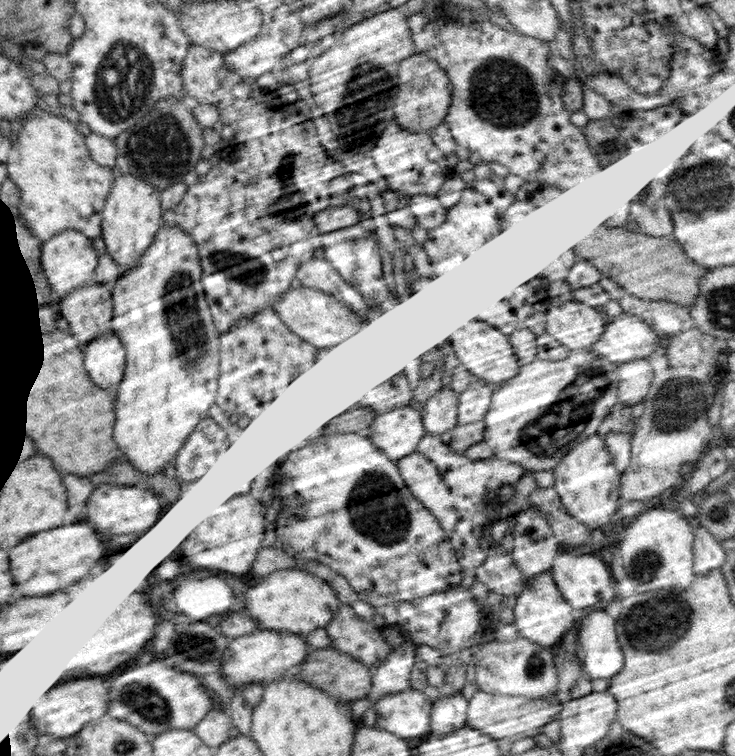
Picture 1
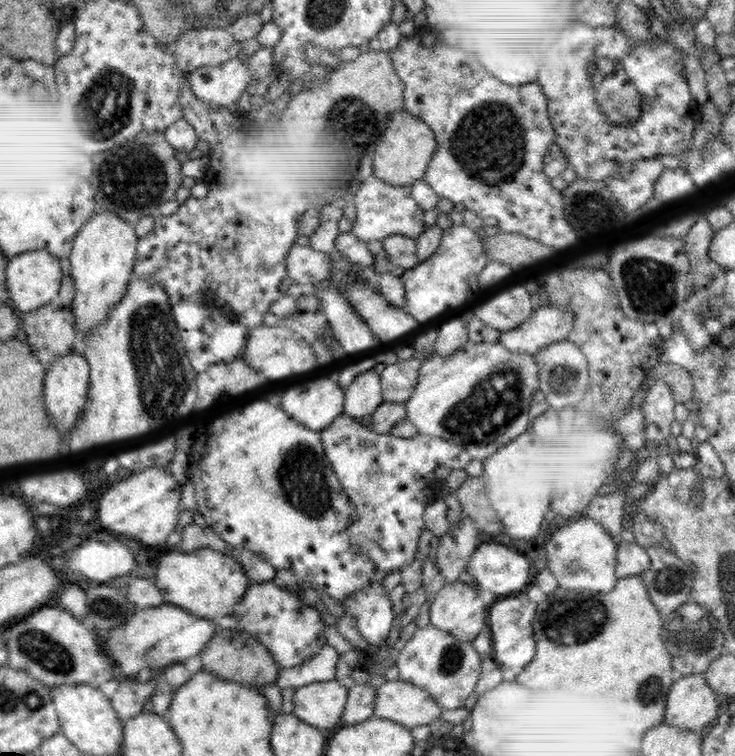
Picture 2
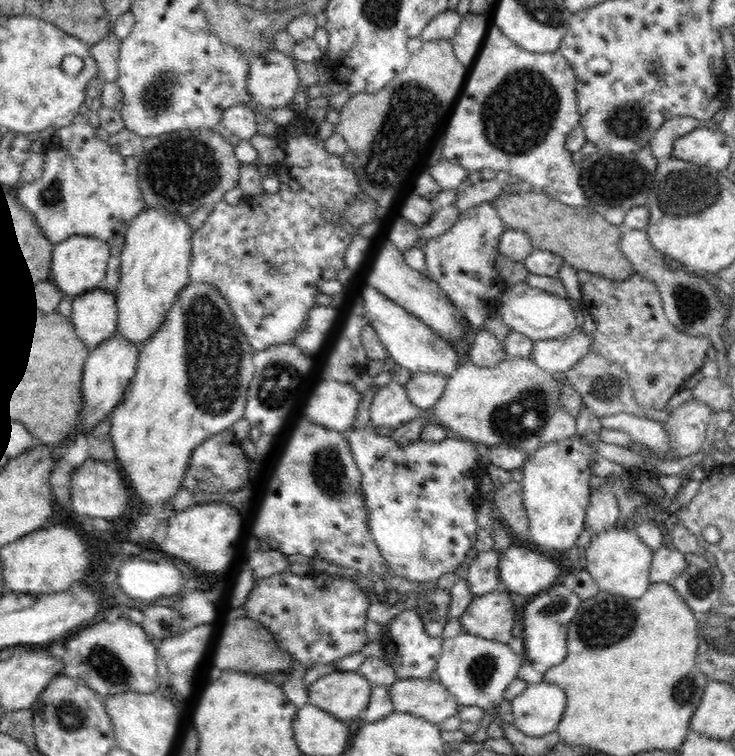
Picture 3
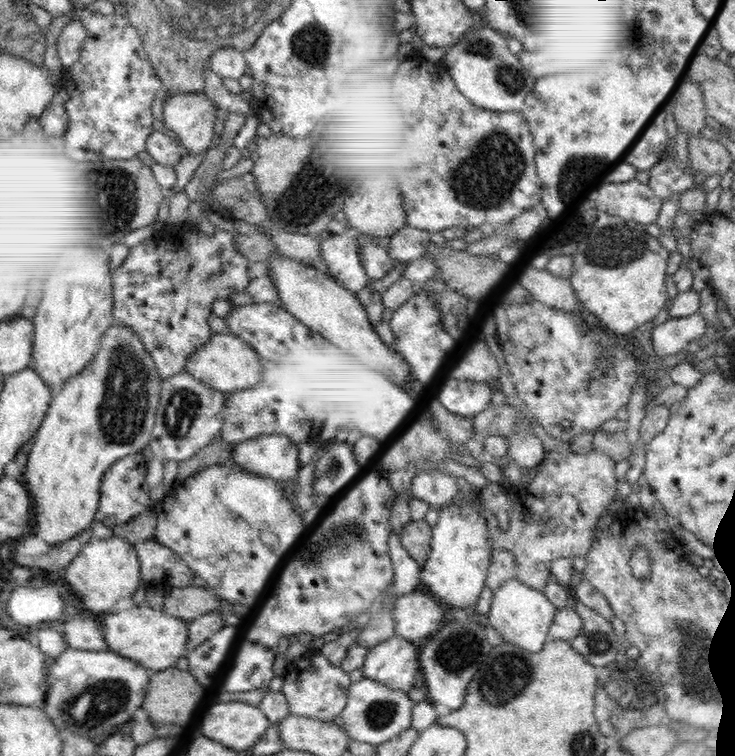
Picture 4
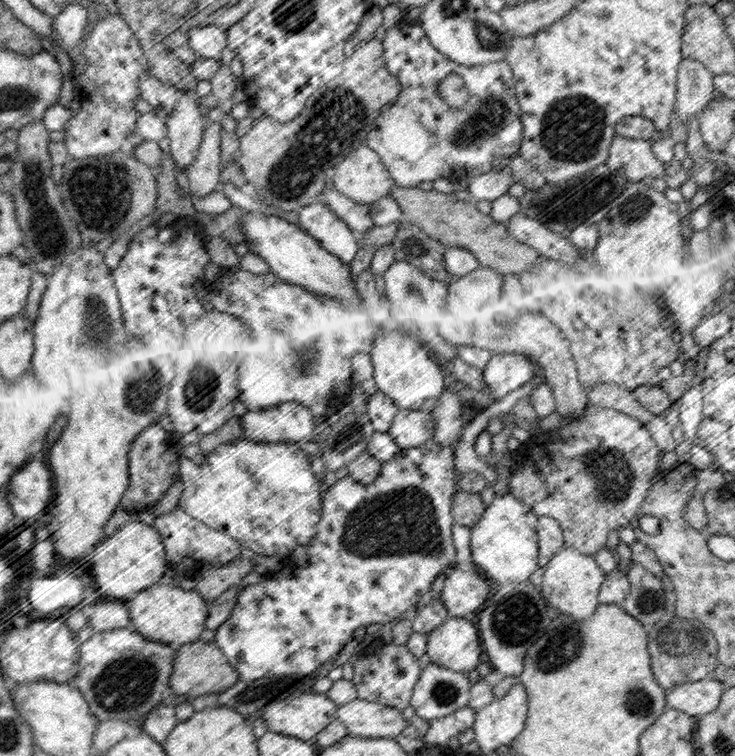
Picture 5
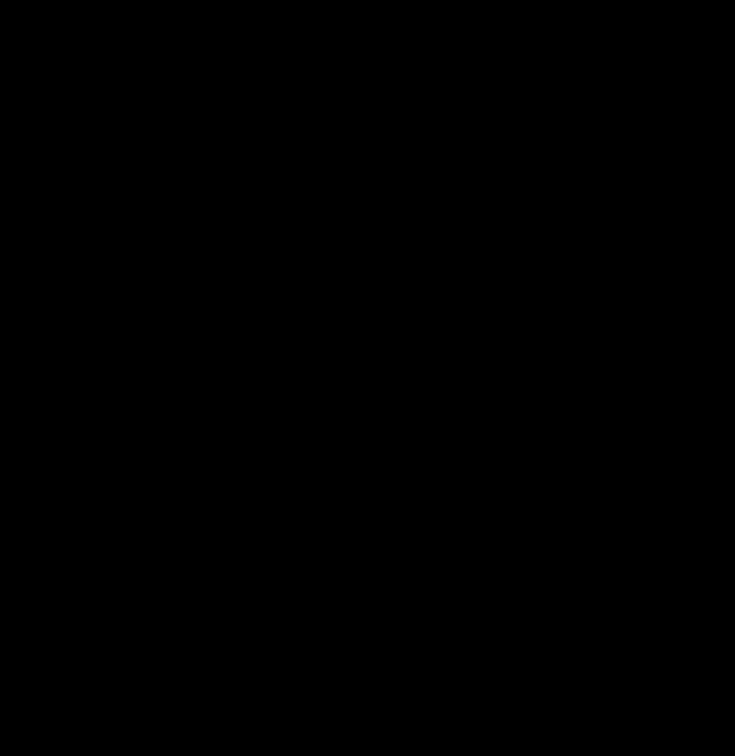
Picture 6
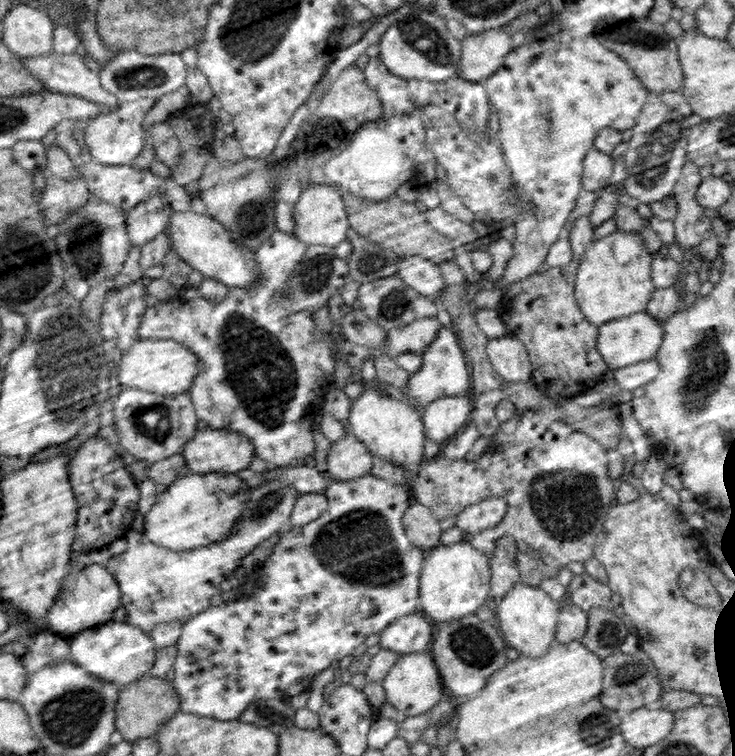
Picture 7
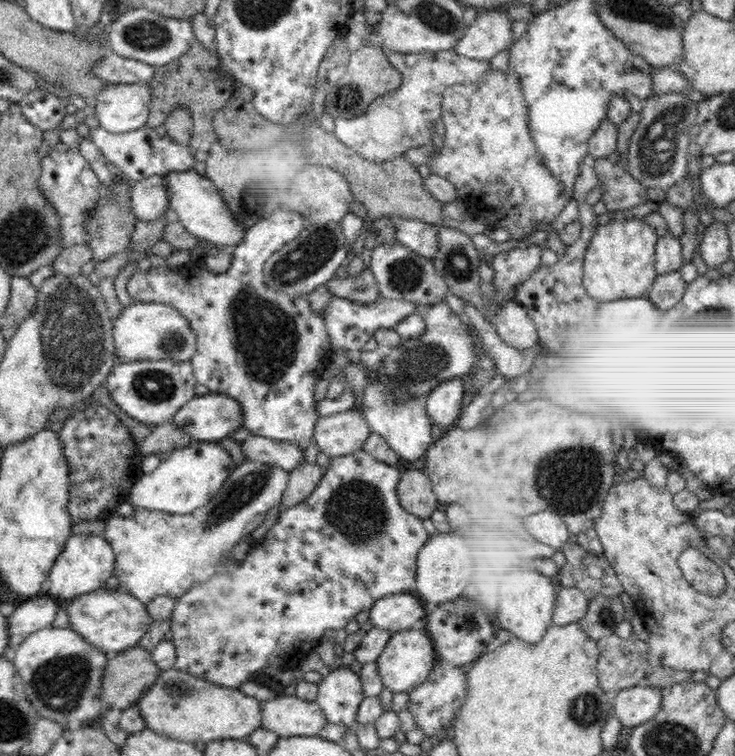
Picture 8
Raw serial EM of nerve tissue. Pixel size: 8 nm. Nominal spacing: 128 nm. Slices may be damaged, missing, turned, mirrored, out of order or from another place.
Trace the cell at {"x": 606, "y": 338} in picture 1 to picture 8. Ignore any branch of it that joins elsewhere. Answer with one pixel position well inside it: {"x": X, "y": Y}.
{"x": 444, "y": 404}

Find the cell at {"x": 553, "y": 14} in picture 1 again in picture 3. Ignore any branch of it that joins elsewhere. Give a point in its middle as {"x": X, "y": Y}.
{"x": 534, "y": 18}

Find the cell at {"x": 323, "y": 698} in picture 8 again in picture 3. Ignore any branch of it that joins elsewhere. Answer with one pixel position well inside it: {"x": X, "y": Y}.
{"x": 413, "y": 655}

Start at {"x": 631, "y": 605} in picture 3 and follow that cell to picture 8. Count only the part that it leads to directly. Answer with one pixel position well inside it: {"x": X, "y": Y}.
{"x": 532, "y": 711}

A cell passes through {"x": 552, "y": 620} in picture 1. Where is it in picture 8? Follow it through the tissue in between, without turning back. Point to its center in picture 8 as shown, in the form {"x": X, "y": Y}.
{"x": 405, "y": 663}

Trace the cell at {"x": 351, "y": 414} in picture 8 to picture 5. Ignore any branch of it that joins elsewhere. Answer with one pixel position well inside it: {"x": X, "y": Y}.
{"x": 411, "y": 428}

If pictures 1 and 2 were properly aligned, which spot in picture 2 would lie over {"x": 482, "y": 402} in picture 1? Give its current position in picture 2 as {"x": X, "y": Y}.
{"x": 415, "y": 379}

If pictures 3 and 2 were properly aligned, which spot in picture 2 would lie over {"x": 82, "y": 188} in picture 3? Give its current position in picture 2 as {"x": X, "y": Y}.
{"x": 29, "y": 209}

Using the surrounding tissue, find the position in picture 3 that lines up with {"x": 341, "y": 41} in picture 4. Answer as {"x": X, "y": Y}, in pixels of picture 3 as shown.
{"x": 403, "y": 4}

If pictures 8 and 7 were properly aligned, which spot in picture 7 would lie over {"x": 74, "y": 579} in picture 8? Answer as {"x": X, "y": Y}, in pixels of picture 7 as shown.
{"x": 72, "y": 618}

